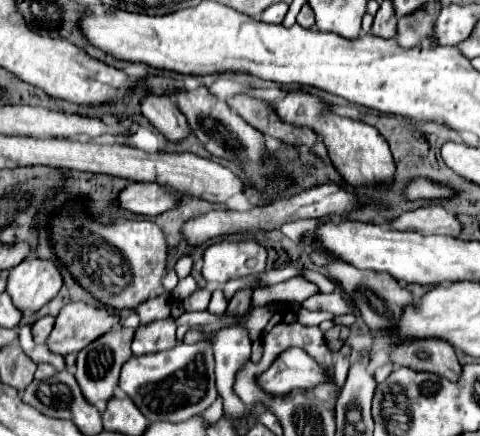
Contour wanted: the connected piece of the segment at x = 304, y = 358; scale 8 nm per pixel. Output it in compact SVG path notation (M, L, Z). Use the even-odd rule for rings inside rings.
M288 348L284 350L272 366L256 376L256 384L264 388L266 394L280 398L292 390L310 390L320 384L326 384L332 378L332 372L318 364L306 350Z

